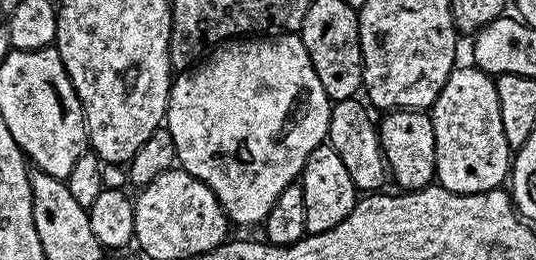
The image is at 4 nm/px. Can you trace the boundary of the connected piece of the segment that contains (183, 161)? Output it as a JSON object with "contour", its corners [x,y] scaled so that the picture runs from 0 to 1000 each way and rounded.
{"contour":[[[522,127],[511,154],[498,138],[453,138],[444,154],[425,154],[399,181],[354,269],[325,288],[319,365],[312,388],[308,496],[323,523],[323,569],[332,635],[351,654],[360,681],[381,700],[399,738],[416,792],[416,812],[424,819],[425,842],[437,865],[440,854],[446,869],[481,873],[502,831],[509,785],[517,785],[524,738],[532,738],[532,723],[539,723],[539,708],[563,673],[569,631],[576,615],[576,585],[584,585],[584,569],[604,558],[619,404],[618,381],[606,369],[606,338],[599,338],[599,308],[591,308],[591,277],[584,277],[584,231],[576,231],[576,200],[569,200],[569,169],[556,127]]]}

